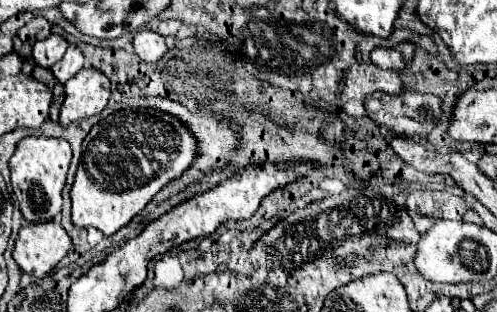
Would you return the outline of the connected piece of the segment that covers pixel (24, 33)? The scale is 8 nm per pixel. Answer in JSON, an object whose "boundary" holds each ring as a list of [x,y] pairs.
{"boundary":[[[35,16],[33,20],[29,20],[23,28],[19,28],[19,32],[17,32],[17,36],[25,42],[29,42],[29,44],[33,44],[35,40],[43,40],[43,38],[47,38],[51,34],[51,24],[45,20],[45,18],[41,18],[41,16]]]}

